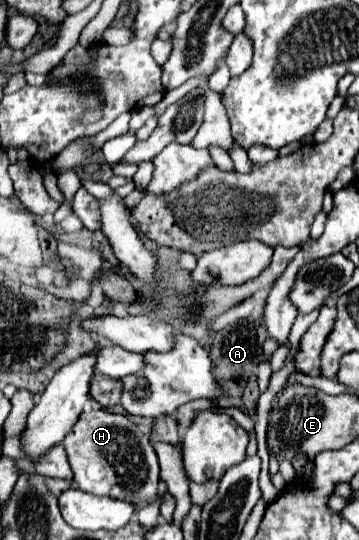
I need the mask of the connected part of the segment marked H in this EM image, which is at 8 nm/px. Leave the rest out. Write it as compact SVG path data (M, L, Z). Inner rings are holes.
M106 409L84 411L62 445L68 453L74 481L82 491L128 499L128 503L136 503L136 509L152 505L158 499L158 457L148 435L140 433L128 417Z

